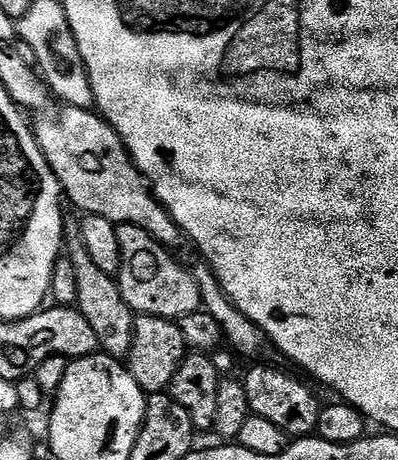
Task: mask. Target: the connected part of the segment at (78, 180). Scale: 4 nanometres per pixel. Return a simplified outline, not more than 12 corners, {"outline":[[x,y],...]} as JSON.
{"outline":[[66,105],[33,131],[65,200],[148,231],[242,357],[268,349],[118,132]]}

